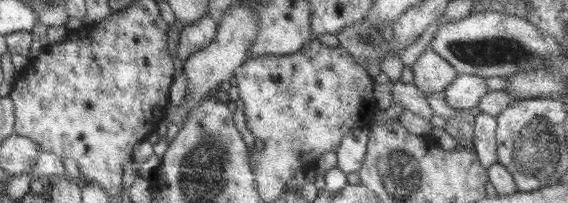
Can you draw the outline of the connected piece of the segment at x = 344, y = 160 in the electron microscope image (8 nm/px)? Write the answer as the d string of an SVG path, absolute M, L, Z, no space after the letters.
M354 128L343 138L341 146L337 150L337 167L345 174L358 172L363 164L366 154L367 140L370 130Z

